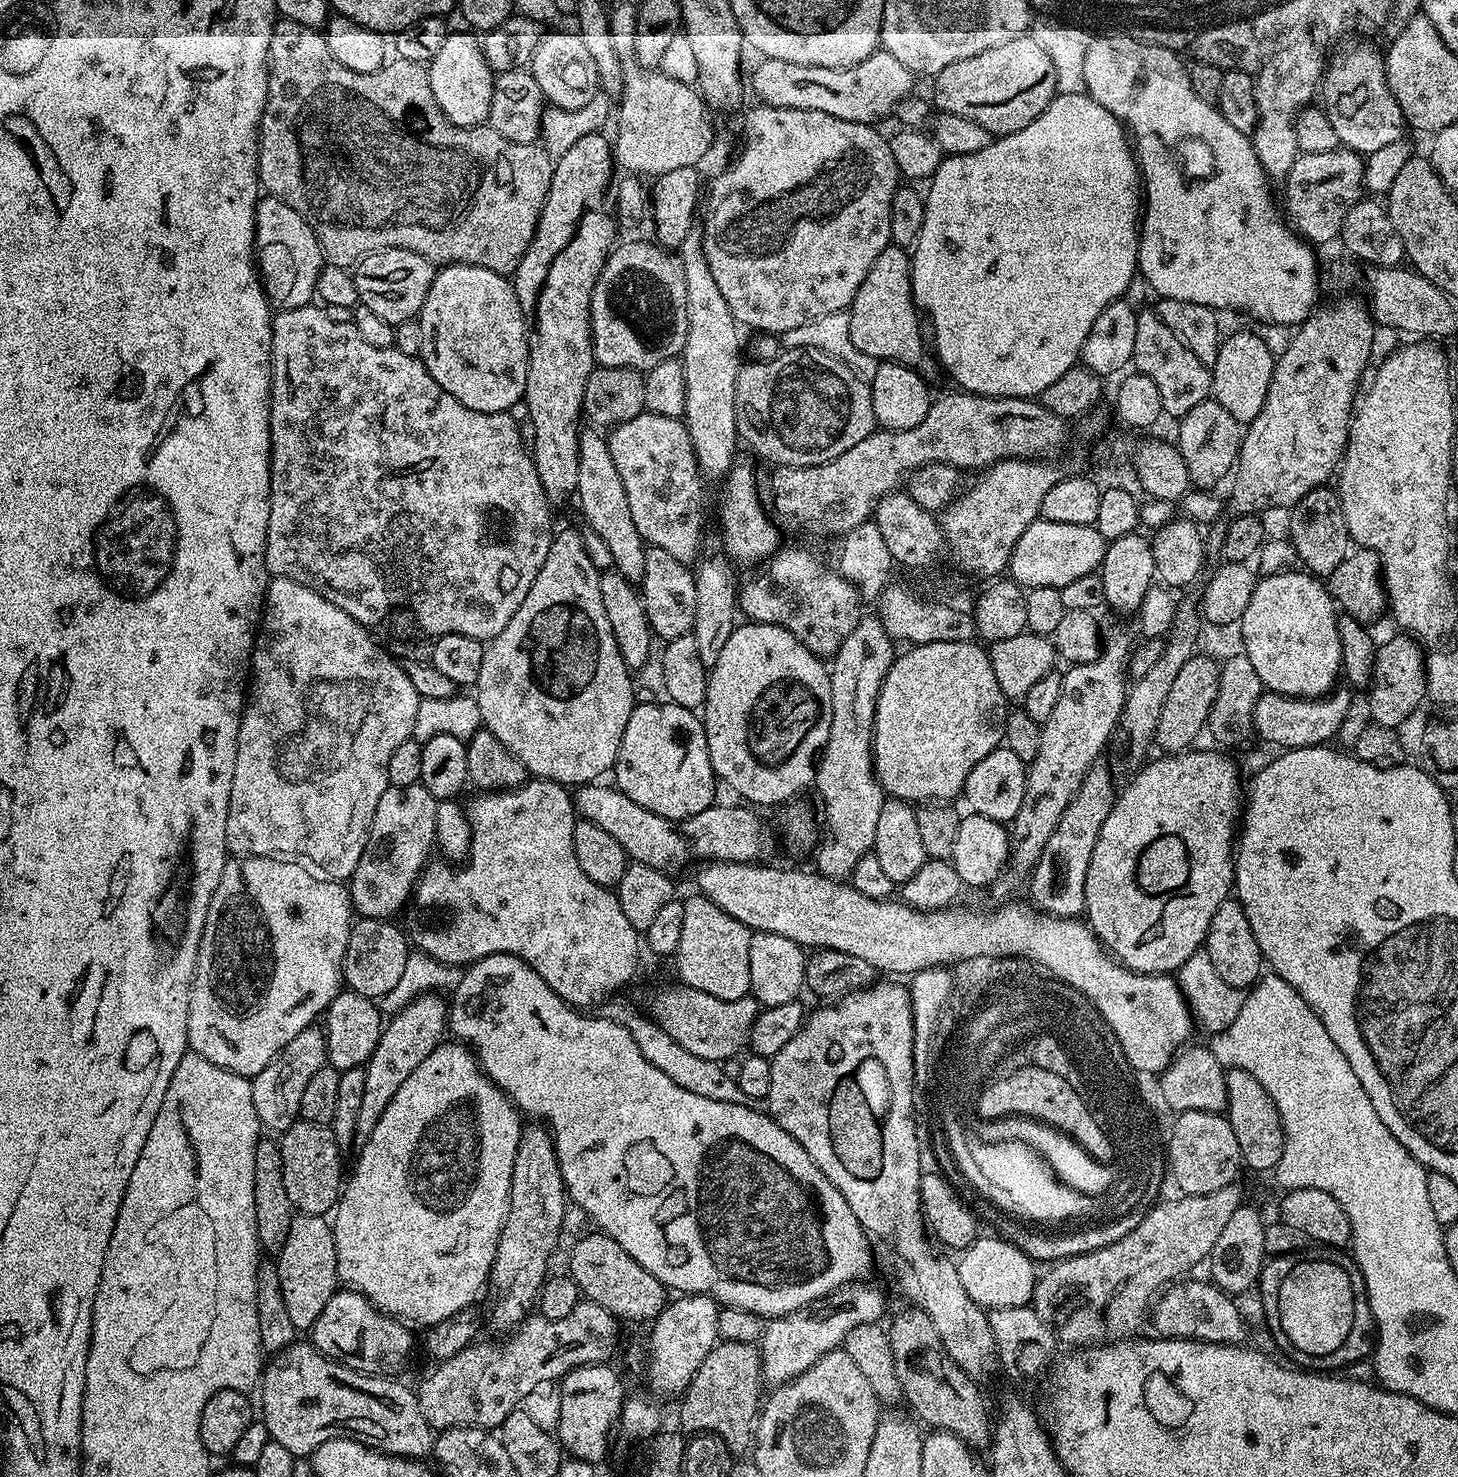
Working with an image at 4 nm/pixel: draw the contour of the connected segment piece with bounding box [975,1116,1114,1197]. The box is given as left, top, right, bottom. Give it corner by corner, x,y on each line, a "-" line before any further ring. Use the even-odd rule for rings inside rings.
1003,1116
997,1120
980,1120
977,1125
975,1135
986,1142
1021,1140
1024,1144
1030,1145
1052,1167
1056,1178
1076,1191
1099,1197
1112,1185
1113,1169
1094,1159
1089,1152
1082,1150
1082,1146
1078,1146
1057,1128
1041,1124
1039,1120
1030,1120
1027,1116

